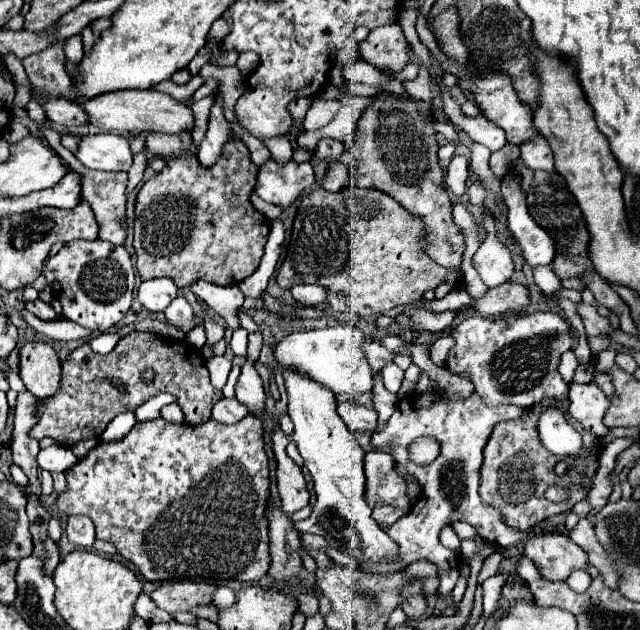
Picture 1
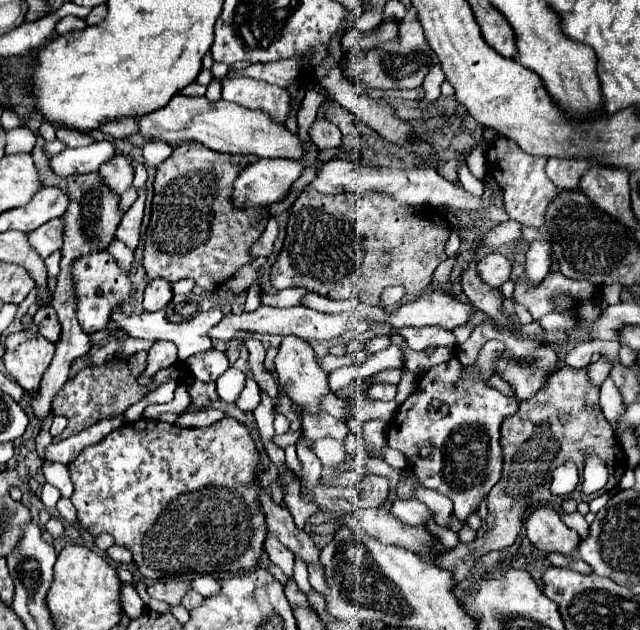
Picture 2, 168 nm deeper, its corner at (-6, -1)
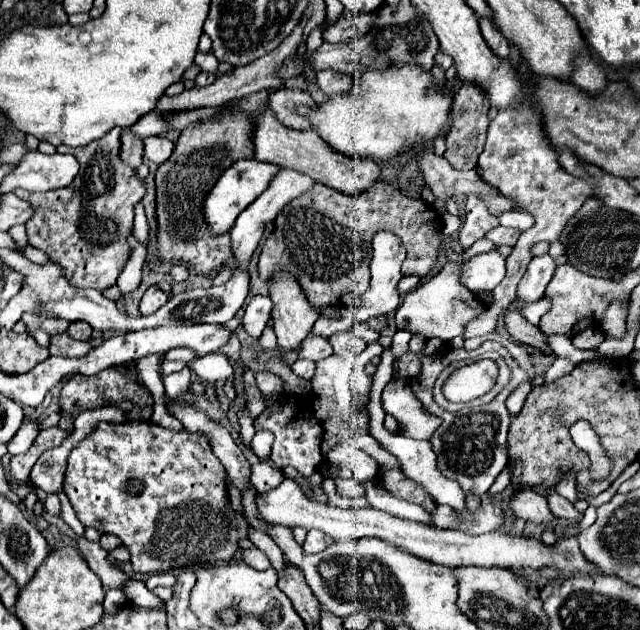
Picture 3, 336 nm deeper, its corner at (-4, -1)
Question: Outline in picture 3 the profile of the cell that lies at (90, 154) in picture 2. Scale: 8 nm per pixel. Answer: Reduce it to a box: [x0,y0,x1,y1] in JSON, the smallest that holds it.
[1,152,79,192]

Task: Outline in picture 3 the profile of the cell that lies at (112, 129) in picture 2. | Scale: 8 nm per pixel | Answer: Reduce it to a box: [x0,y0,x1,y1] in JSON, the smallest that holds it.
[131,112,169,138]

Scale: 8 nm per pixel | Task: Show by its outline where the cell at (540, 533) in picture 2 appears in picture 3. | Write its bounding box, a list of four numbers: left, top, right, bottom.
[511,490,555,526]

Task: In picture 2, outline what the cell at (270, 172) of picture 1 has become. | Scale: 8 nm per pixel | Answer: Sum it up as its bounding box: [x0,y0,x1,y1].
[233,158,301,210]

